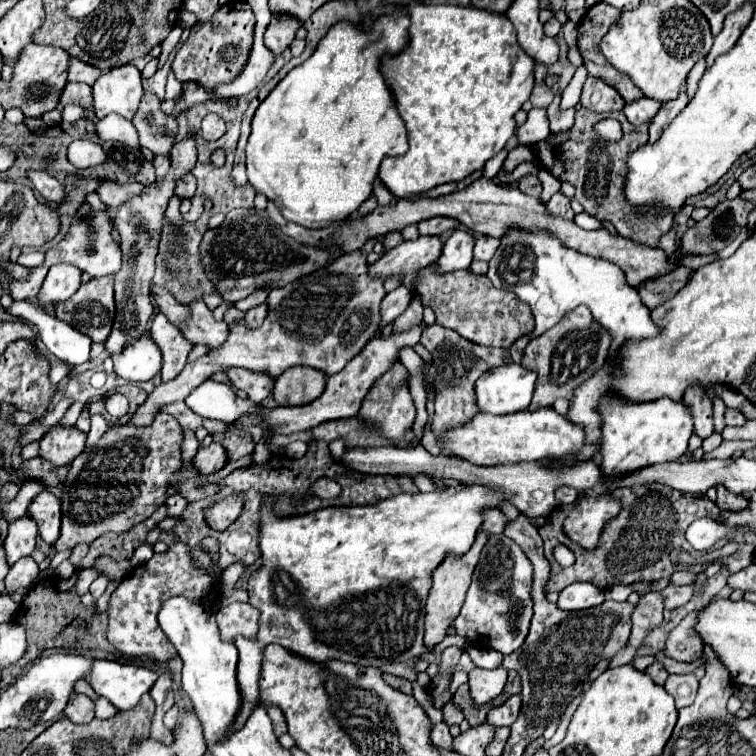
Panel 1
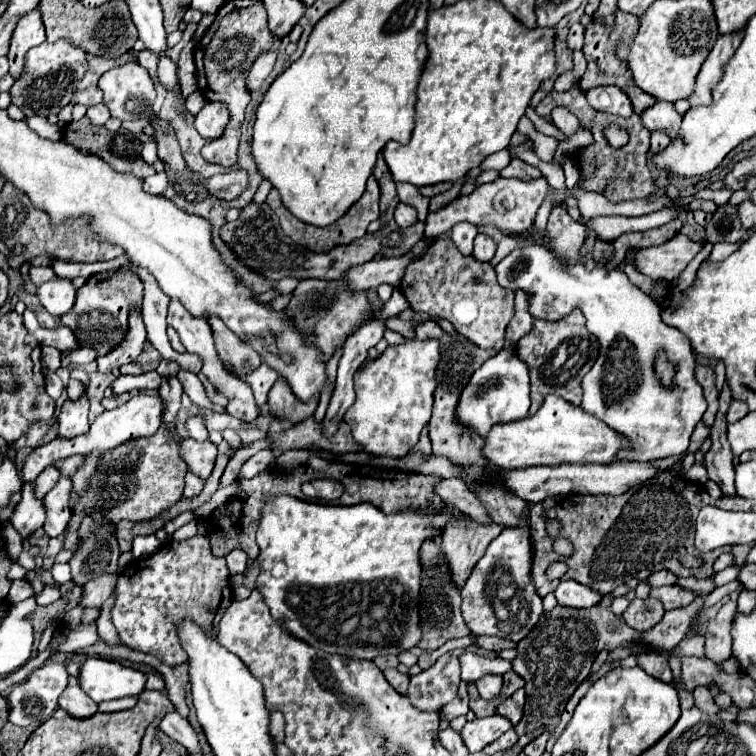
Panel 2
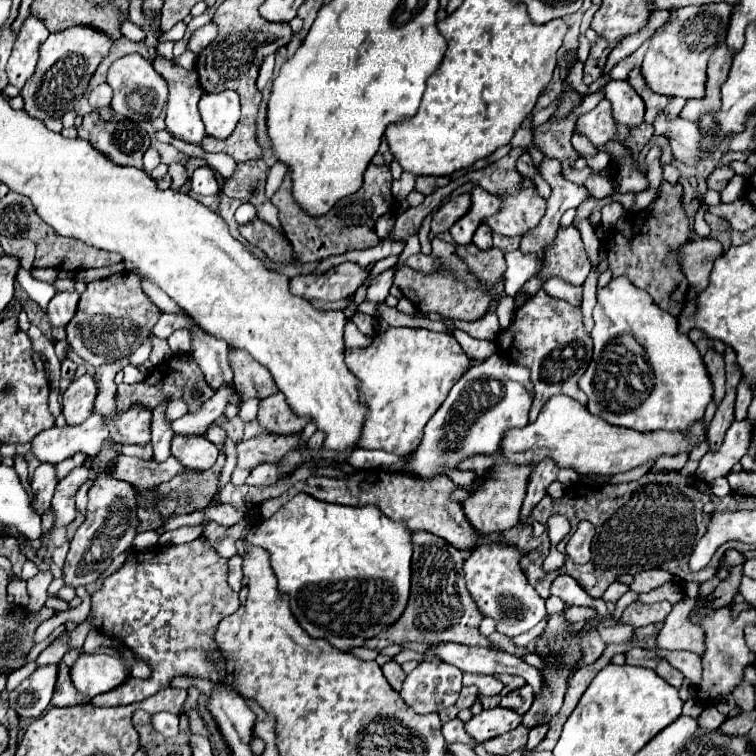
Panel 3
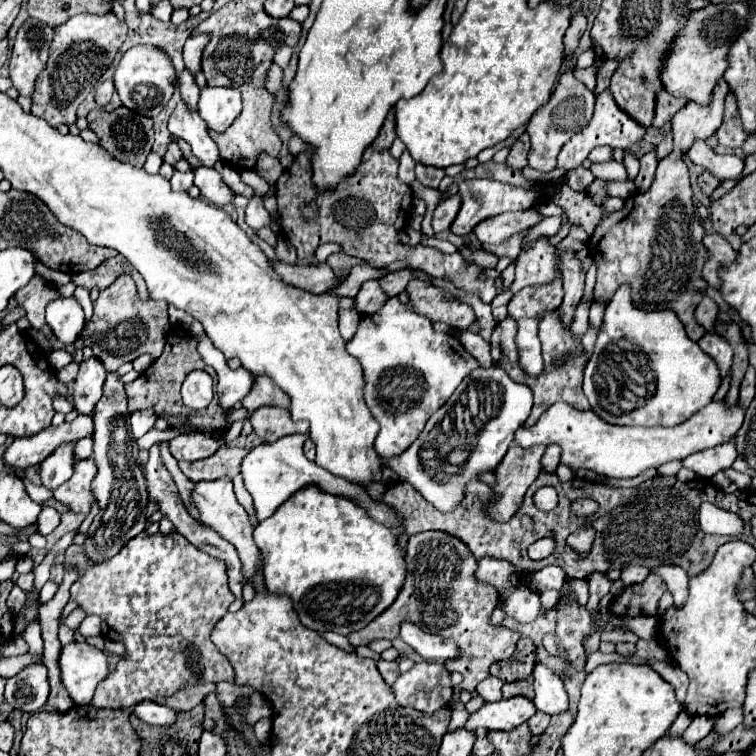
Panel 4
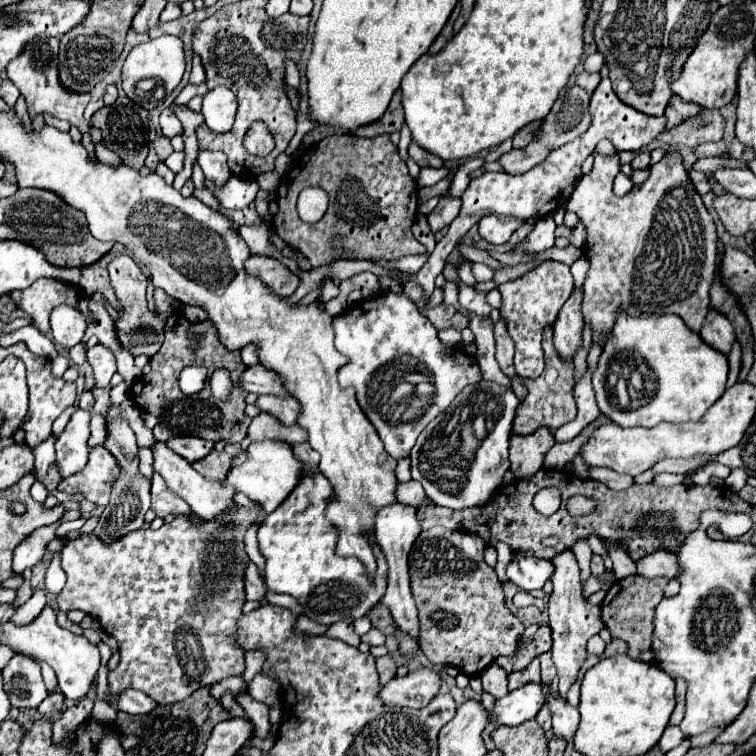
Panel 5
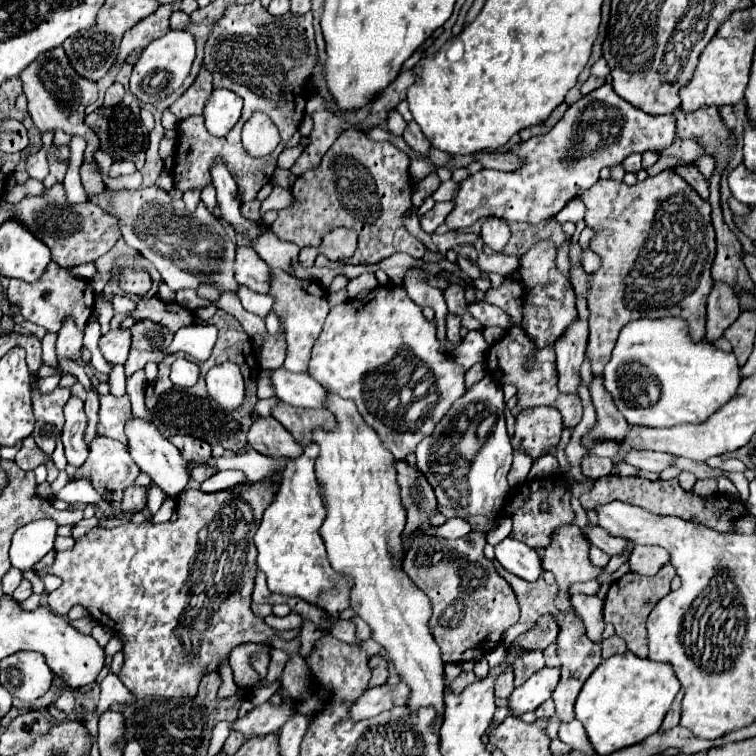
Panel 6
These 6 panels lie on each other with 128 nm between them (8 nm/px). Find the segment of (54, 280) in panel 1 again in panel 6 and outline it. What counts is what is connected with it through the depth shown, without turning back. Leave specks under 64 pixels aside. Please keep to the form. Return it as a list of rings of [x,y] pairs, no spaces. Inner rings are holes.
[[[66,316],[62,328],[58,330],[56,354],[78,362],[80,360],[80,348],[82,348],[82,336],[84,336],[84,330],[76,328],[74,320],[70,316]]]

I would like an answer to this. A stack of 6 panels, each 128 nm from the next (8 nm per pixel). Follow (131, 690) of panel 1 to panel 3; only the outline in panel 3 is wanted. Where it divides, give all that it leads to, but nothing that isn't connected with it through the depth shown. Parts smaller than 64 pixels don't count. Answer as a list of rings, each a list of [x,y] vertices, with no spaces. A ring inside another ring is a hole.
[[[80,654],[70,676],[76,690],[94,698],[124,684],[130,678],[130,670],[120,658],[108,654]]]

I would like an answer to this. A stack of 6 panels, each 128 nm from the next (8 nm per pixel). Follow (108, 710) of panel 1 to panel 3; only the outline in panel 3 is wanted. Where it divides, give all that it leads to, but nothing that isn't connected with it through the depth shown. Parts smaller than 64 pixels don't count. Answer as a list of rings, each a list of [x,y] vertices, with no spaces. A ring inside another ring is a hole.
[[[206,537],[180,546],[158,546],[144,552],[130,550],[126,564],[106,578],[104,586],[92,596],[90,618],[71,632],[65,630],[68,640],[56,638],[36,662],[38,666],[56,664],[68,650],[82,650],[88,630],[102,630],[106,636],[124,642],[126,648],[148,660],[152,668],[148,680],[128,678],[120,688],[92,698],[94,706],[126,706],[170,686],[174,676],[220,678],[206,654],[216,650],[214,632],[220,620],[238,608],[238,594],[228,586],[228,562],[218,555]]]

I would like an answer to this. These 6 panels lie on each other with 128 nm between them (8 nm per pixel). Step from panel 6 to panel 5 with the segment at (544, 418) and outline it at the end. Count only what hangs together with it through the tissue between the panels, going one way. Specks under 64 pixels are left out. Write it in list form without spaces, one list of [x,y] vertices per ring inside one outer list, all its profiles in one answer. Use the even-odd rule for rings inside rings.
[[[548,428],[530,436],[514,434],[510,440],[510,472],[520,480],[530,480],[540,468],[544,454],[554,446]]]

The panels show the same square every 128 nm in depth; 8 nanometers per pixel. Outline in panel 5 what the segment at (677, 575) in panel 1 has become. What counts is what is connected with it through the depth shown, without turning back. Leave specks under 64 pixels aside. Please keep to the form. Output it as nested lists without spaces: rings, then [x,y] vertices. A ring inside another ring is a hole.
[[[604,544],[604,546],[608,550],[608,556],[614,562],[614,576],[616,576],[616,580],[622,580],[622,578],[628,578],[628,576],[636,574],[636,562],[624,550],[616,548],[614,544]]]

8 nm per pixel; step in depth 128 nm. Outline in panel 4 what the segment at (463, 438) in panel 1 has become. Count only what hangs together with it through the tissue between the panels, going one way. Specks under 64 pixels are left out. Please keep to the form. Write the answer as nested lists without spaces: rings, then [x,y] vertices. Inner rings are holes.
[[[568,402],[552,404],[540,420],[532,428],[518,428],[514,442],[522,448],[532,448],[536,444],[558,444],[562,450],[562,464],[572,470],[592,470],[602,476],[610,478],[634,478],[648,468],[658,468],[672,460],[682,460],[694,452],[712,448],[736,436],[738,428],[742,426],[744,410],[736,404],[736,408],[728,408],[722,402],[710,402],[706,408],[698,410],[690,420],[674,426],[614,426],[600,420],[592,410],[584,412],[574,408]]]

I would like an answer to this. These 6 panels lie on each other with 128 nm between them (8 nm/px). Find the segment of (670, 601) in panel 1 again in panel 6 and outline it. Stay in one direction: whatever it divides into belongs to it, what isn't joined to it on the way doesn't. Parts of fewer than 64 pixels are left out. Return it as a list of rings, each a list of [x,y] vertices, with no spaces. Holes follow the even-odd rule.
[[[666,564],[656,576],[640,576],[634,572],[624,574],[620,580],[616,580],[604,600],[604,622],[614,624],[614,630],[620,638],[626,640],[628,650],[636,656],[648,656],[648,640],[646,640],[646,618],[654,604],[662,600],[670,592],[670,582],[676,576],[676,570],[672,564]]]

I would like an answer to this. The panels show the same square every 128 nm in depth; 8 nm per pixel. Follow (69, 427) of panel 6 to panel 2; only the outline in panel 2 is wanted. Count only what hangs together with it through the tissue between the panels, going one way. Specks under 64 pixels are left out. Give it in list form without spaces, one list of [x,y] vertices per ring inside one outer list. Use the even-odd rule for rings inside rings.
[[[32,482],[24,484],[22,490],[22,500],[14,510],[14,516],[10,518],[10,524],[14,526],[14,530],[22,536],[28,538],[30,534],[34,534],[38,528],[42,528],[44,524],[44,504],[42,500],[36,500],[34,492],[32,492]]]

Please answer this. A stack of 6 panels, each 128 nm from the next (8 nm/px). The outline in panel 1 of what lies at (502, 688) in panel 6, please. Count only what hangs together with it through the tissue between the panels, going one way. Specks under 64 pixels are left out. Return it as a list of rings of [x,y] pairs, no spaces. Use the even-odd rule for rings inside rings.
[[[474,668],[468,674],[468,684],[470,684],[472,700],[476,704],[486,704],[502,692],[506,684],[506,670],[504,668],[494,668],[494,670]]]

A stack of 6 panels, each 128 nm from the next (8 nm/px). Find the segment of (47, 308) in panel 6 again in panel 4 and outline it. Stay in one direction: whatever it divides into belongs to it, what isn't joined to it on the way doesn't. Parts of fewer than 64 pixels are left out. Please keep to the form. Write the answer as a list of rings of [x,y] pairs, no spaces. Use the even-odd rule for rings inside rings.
[[[34,276],[24,288],[20,288],[14,298],[26,310],[26,318],[30,320],[32,328],[40,330],[44,326],[44,308],[48,302],[56,300],[60,294],[48,286],[48,282],[40,276]]]

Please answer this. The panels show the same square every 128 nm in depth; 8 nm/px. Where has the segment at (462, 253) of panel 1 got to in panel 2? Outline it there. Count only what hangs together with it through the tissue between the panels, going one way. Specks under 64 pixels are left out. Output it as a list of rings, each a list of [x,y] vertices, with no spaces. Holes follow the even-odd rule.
[[[462,222],[462,224],[456,224],[452,228],[452,242],[456,244],[456,248],[460,252],[464,252],[464,256],[470,256],[472,254],[472,242],[474,242],[476,234],[478,234],[476,226]]]

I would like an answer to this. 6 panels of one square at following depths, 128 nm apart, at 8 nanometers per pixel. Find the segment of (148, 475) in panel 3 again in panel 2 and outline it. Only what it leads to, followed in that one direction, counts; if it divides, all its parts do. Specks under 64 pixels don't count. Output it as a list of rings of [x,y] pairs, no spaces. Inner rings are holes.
[[[70,456],[70,458],[64,458],[64,460],[58,460],[56,464],[52,464],[52,466],[56,466],[58,468],[58,472],[60,472],[60,476],[66,476],[66,478],[72,478],[74,476],[74,472],[78,470],[78,466],[82,464],[82,456]]]

